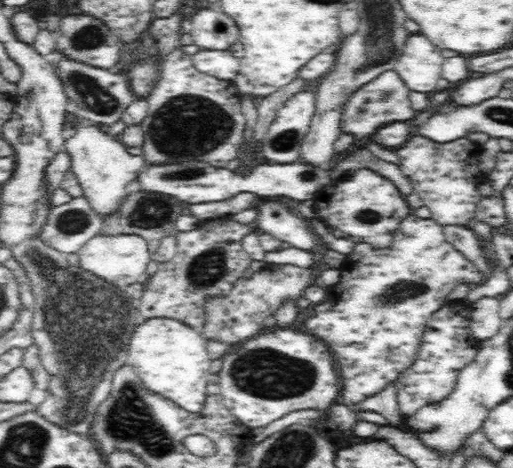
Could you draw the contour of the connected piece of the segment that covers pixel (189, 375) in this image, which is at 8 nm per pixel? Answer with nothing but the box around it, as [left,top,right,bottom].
[125,318,211,413]

